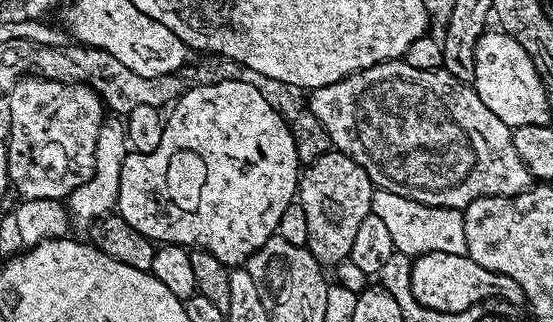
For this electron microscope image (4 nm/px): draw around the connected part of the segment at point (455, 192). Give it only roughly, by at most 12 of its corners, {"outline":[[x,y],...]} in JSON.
{"outline":[[385,60],[308,93],[377,188],[436,208],[530,187],[472,84]]}

